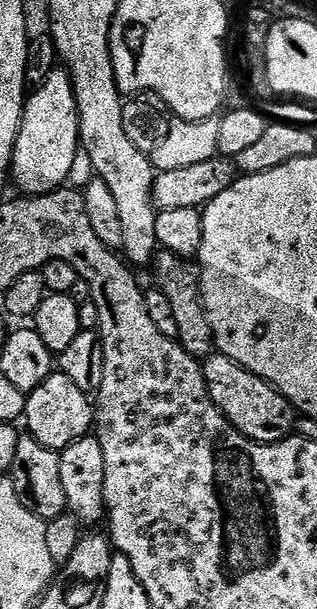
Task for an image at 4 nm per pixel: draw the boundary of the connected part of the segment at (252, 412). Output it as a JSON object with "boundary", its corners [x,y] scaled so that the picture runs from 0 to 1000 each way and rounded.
{"boundary":[[[672,578],[659,588],[640,589],[637,606],[662,657],[675,657],[722,696],[792,726],[886,726],[931,708],[940,691],[934,668],[839,624],[691,578]]]}

